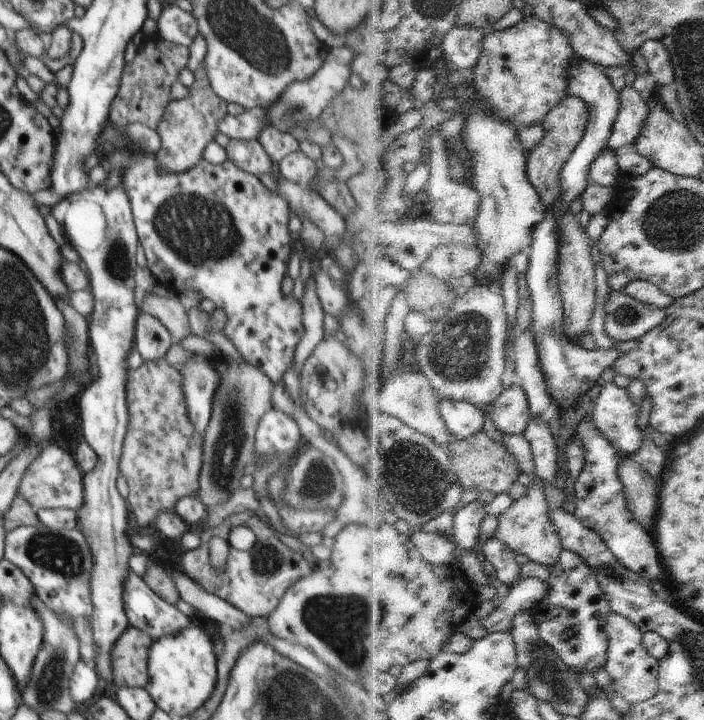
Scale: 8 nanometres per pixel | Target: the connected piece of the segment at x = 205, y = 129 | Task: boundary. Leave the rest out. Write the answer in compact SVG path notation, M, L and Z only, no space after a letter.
M202 63L195 71L195 81L189 88L189 94L178 100L171 100L166 107L157 131L161 138L160 150L155 157L161 169L171 173L181 173L196 166L203 159L204 148L215 140L219 133L219 120L226 113L226 102L212 94L210 81L207 77L205 64Z

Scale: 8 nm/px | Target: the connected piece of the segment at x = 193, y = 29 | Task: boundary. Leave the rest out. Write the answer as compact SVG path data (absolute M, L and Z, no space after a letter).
M169 5L157 20L156 35L164 41L184 45L189 48L199 33L196 17L177 5Z

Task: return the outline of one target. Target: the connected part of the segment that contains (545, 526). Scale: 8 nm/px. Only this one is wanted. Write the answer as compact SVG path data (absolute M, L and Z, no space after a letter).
M536 477L528 488L527 493L520 497L507 513L498 518L500 523L496 534L518 554L526 554L530 560L554 568L559 564L565 548L563 538L551 515L545 480Z

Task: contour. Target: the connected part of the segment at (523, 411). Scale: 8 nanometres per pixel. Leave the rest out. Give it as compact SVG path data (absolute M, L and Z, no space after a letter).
M514 383L504 394L488 408L488 416L504 434L524 435L533 419L531 402L526 389Z

